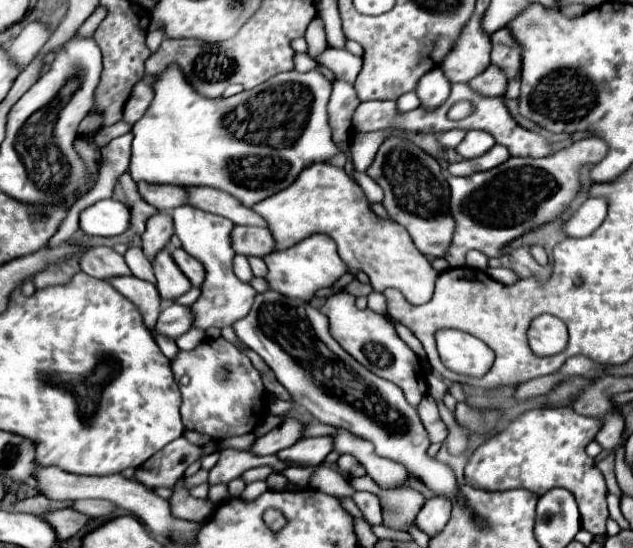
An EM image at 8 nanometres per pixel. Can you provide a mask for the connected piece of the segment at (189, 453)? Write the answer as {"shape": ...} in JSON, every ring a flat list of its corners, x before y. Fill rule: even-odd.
{"shape":[[183,436,167,444,163,452,157,452,147,460,147,464,141,464,133,478,147,488,173,488,181,478,189,464,199,460,203,456,203,448,187,442]]}

